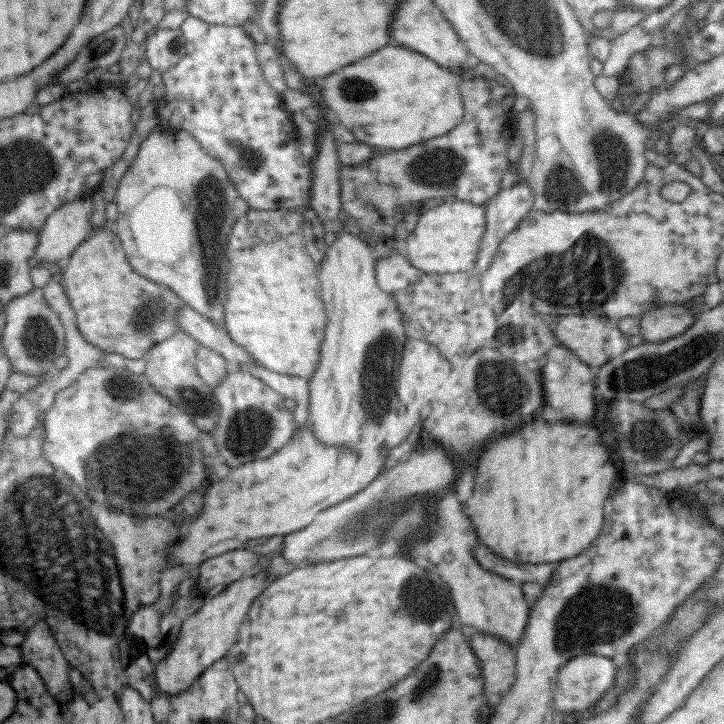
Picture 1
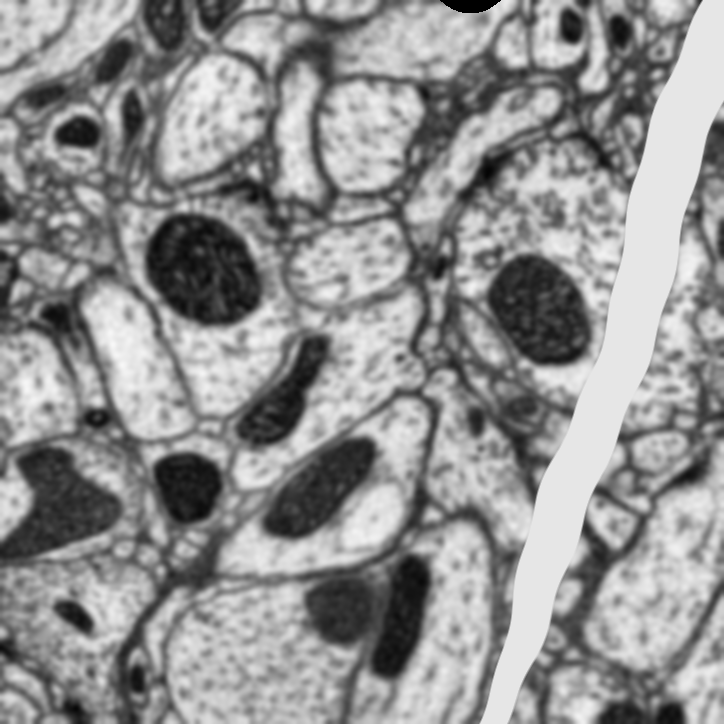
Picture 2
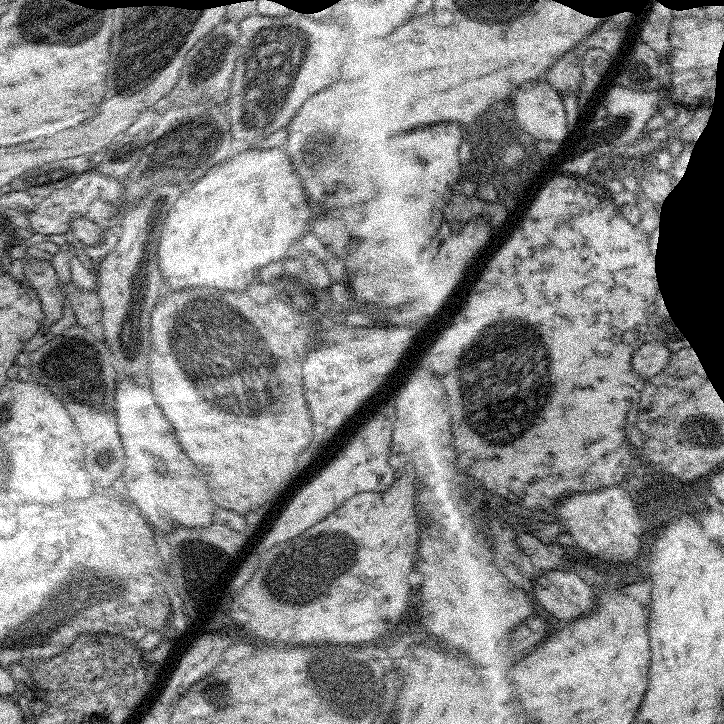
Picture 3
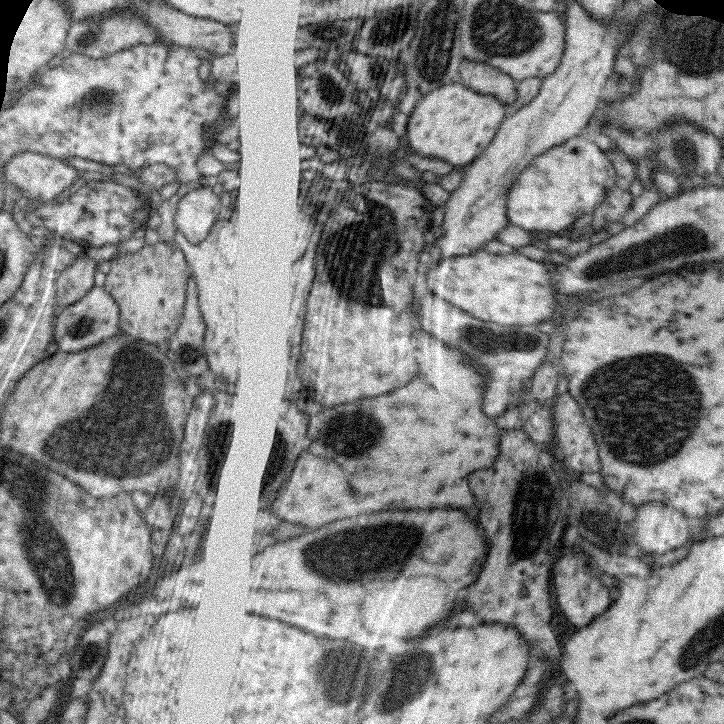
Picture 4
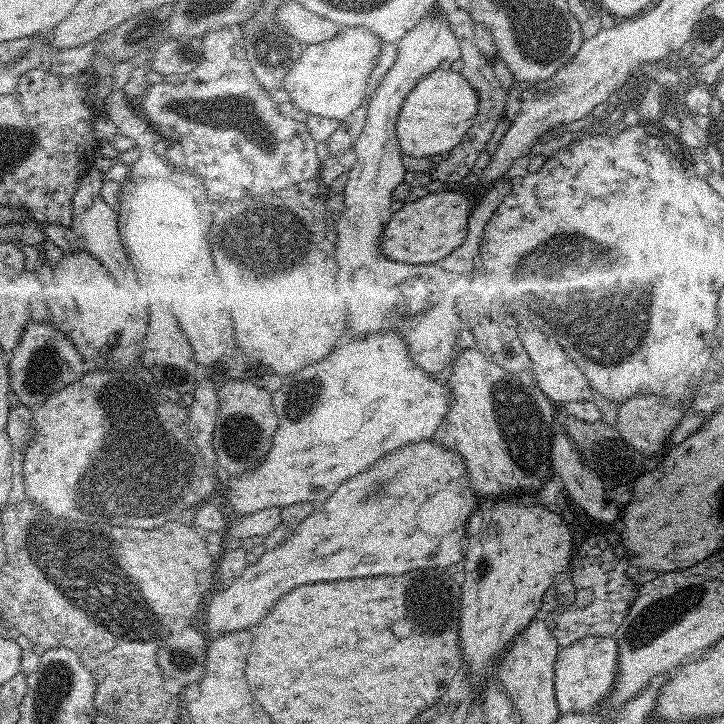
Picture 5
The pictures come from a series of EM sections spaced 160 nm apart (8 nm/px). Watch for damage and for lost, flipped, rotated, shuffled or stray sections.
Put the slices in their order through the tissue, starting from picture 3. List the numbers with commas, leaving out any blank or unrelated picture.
3, 2, 4, 5, 1

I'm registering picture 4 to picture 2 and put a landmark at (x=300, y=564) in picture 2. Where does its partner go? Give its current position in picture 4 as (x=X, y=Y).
(x=320, y=612)

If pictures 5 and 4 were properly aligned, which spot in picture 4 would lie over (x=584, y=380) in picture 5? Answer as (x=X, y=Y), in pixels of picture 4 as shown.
(x=611, y=462)

